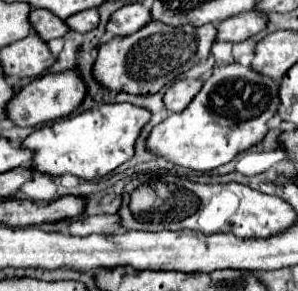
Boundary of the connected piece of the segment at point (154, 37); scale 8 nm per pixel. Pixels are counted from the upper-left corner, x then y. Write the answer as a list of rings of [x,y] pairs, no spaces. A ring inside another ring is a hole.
[[[150,21],[140,31],[114,37],[112,41],[100,45],[94,63],[94,77],[110,91],[126,91],[134,95],[152,95],[162,87],[170,87],[182,77],[182,71],[192,69],[196,63],[210,55],[210,47],[216,41],[216,27],[208,23],[206,27],[172,27],[162,21]]]

